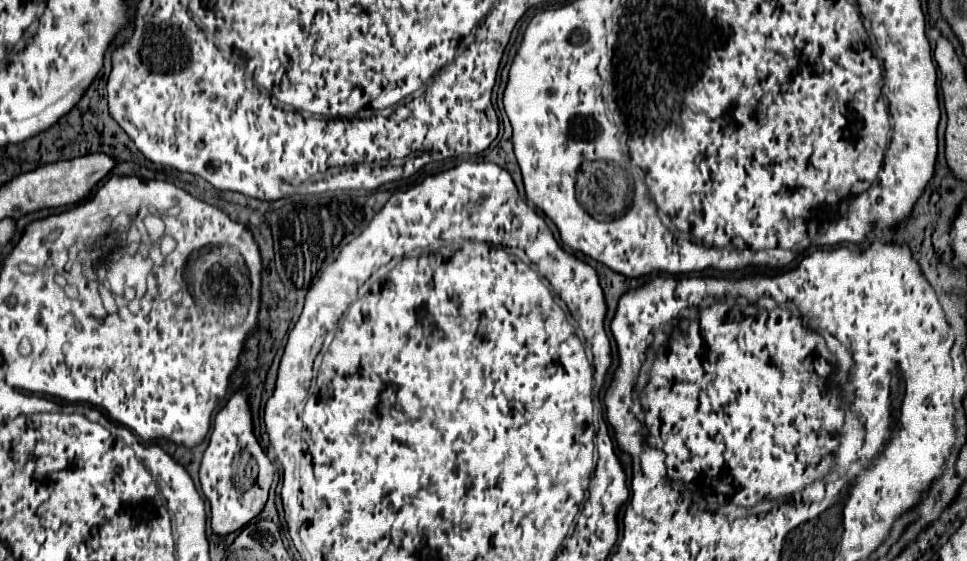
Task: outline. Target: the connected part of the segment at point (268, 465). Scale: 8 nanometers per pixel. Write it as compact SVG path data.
M239 389L231 395L223 409L215 415L209 445L201 459L199 481L203 495L211 503L211 527L217 535L229 535L257 517L269 495L269 487L273 481L275 469L273 463L263 453L255 433L253 433L253 417L249 407L249 395Z

